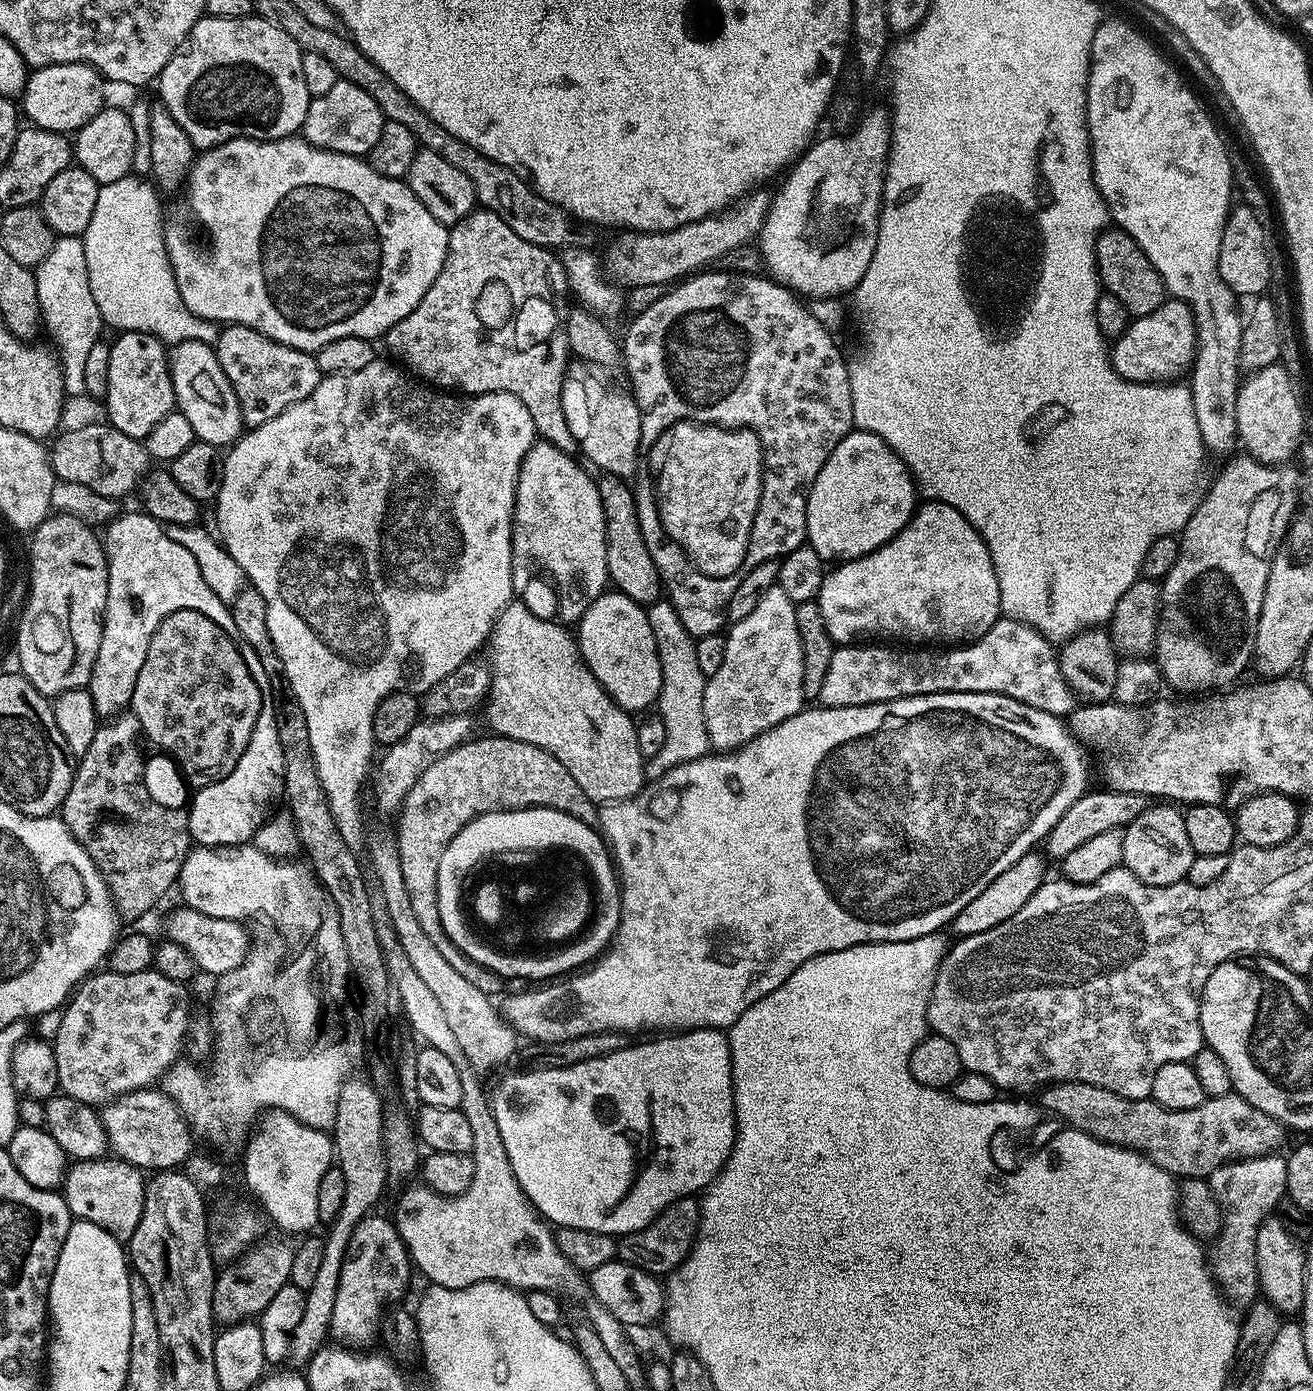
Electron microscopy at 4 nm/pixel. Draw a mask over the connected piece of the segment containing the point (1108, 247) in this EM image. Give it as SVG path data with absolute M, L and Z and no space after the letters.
M1109 227L1096 237L1096 275L1100 278L1103 291L1126 306L1129 317L1154 314L1154 310L1158 310L1166 299L1164 280L1158 270L1154 270L1150 258L1146 258L1138 242L1134 242L1134 238L1121 228Z

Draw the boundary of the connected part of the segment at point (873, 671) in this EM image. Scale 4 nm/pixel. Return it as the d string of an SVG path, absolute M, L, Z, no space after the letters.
M1001 618L994 626L990 626L990 630L982 639L975 640L973 644L952 646L947 650L905 650L900 646L856 647L860 646L840 646L833 651L818 697L823 707L866 706L939 692L989 692L999 696L1009 696L1026 706L1034 706L1034 710L1046 710L1046 714L1064 718L1078 704L1076 693L1068 685L1066 678L1062 678L1060 657L1053 641L1047 640L1042 633L1031 628L1029 624L1017 620Z

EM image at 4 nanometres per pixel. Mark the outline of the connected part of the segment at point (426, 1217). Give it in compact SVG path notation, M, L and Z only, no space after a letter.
M379 894L373 895L372 898L372 909L374 910L374 930L378 930L378 942L382 946L382 954L384 955L384 961L386 962L386 970L388 975L392 978L392 987L394 989L395 999L398 1004L404 1007L404 1016L408 1019L408 1024L417 1032L418 1035L424 1039L427 1047L433 1048L434 1050L442 1050L442 1054L446 1054L446 1058L450 1058L450 1062L454 1062L454 1070L458 1070L458 1078L462 1082L462 1098L464 1099L464 1104L466 1105L466 1111L470 1122L472 1123L472 1129L474 1130L474 1146L472 1147L471 1156L476 1160L476 1173L474 1178L470 1182L470 1186L462 1194L457 1196L441 1196L439 1194L433 1195L432 1208L420 1208L420 1192L416 1188L409 1187L407 1190L409 1192L404 1192L400 1196L400 1201L396 1204L396 1216L394 1215L394 1223L398 1234L402 1238L402 1242L408 1247L408 1255L410 1257L411 1263L414 1265L415 1271L417 1273L421 1272L422 1275L428 1279L428 1282L432 1284L437 1284L438 1286L446 1286L447 1288L465 1288L466 1286L474 1286L478 1282L483 1280L496 1280L500 1284L508 1284L510 1287L517 1290L531 1290L537 1288L538 1290L560 1290L560 1287L567 1282L571 1276L574 1276L574 1269L572 1263L564 1257L563 1254L558 1250L556 1245L556 1238L553 1229L549 1227L547 1223L542 1219L539 1212L532 1207L532 1204L528 1200L527 1194L522 1190L522 1186L518 1182L518 1178L514 1178L514 1170L510 1166L508 1161L508 1155L506 1154L506 1146L502 1146L502 1134L498 1134L498 1122L494 1118L492 1113L492 1101L489 1095L485 1092L482 1085L480 1085L481 1077L478 1075L476 1069L472 1068L466 1058L466 1054L462 1054L462 1050L458 1046L458 1042L454 1039L454 1033L450 1031L450 1025L445 1017L442 1010L442 1005L434 999L434 994L425 984L422 983L422 978L419 977L417 972L414 970L414 966L406 958L406 953L402 950L402 942L398 942L398 934L394 934L394 926L390 926L390 914L386 914L386 902Z

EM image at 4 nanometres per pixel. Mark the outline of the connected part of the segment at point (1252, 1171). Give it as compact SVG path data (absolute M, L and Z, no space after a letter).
M1280 1154L1256 1156L1253 1160L1238 1160L1224 1167L1214 1170L1207 1176L1208 1185L1220 1204L1220 1233L1210 1248L1210 1271L1216 1287L1229 1305L1237 1304L1240 1310L1247 1309L1257 1303L1260 1292L1260 1279L1256 1269L1256 1239L1262 1222L1269 1219L1279 1209L1280 1201L1285 1199L1288 1187L1286 1186L1286 1159Z

